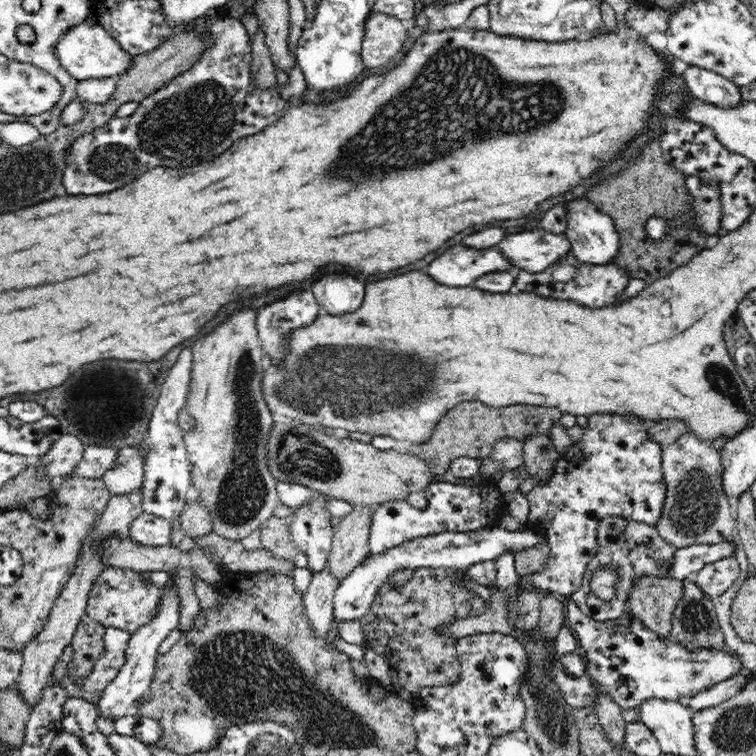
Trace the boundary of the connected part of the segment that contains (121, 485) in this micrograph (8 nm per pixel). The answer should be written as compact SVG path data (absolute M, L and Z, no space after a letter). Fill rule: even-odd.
M140 446L118 449L112 468L101 478L111 495L130 494L142 488L145 476L142 456Z

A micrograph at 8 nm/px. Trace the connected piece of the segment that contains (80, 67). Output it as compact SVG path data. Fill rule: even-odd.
M89 20L66 30L56 42L54 53L63 70L68 71L77 81L88 78L117 78L118 74L130 70L133 60L133 56L128 54L102 25Z

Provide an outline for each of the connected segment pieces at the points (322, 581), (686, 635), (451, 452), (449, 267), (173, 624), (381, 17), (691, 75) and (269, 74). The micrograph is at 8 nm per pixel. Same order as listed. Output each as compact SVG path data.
M322 569L314 572L310 587L302 595L302 605L308 617L309 628L320 637L326 636L332 626L334 596L338 586L337 579L326 569Z
M684 580L682 600L674 608L671 620L671 640L690 650L715 648L725 650L722 628L712 601L696 584Z
M477 401L459 403L438 421L434 434L428 442L413 445L410 454L424 460L434 474L446 474L450 463L460 457L475 459L490 456L497 441L502 438L514 438L524 442L534 434L550 434L563 412L557 408L537 407L532 405L512 405L492 408Z
M462 244L448 248L426 268L434 280L446 286L470 286L480 276L496 271L518 272L497 247L474 250Z
M170 570L171 582L164 587L164 596L160 600L160 606L156 608L156 616L131 634L129 643L125 650L125 664L118 671L116 678L102 691L101 697L97 702L99 716L102 718L113 718L114 721L122 716L133 712L133 705L138 698L146 695L149 690L154 673L155 660L158 654L158 646L179 625L179 606L180 598L176 588L176 578L187 574L186 570Z
M376 12L366 21L361 46L361 59L366 68L388 68L394 58L402 56L408 38L406 23L394 15Z
M692 65L683 74L692 95L702 102L728 108L743 101L738 86L721 74Z
M259 26L253 42L251 42L251 54L253 55L251 70L253 73L253 85L260 90L266 90L266 88L279 85L279 82L261 28L262 26Z

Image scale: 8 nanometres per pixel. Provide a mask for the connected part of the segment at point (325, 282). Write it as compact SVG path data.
M346 274L322 276L311 288L322 313L332 316L358 310L365 298L365 284Z

